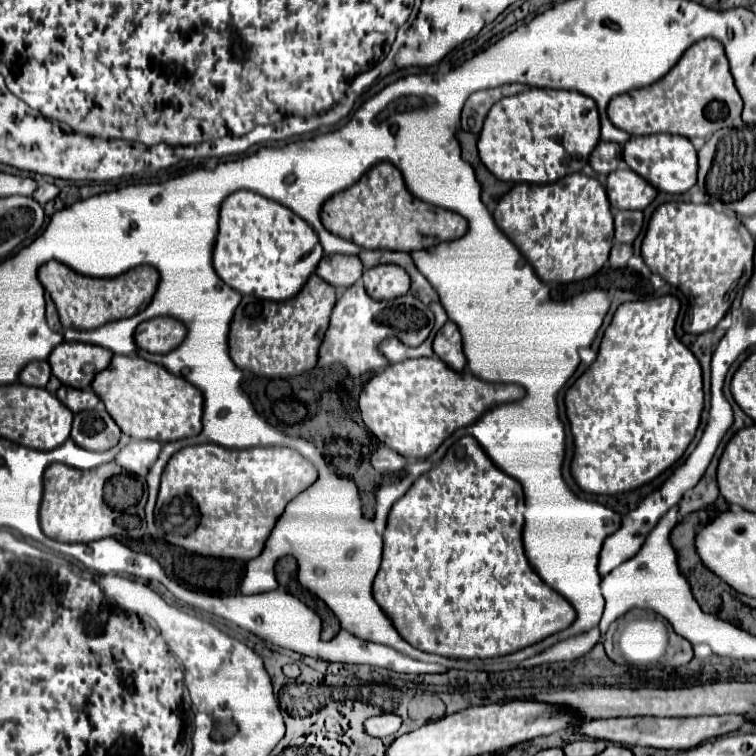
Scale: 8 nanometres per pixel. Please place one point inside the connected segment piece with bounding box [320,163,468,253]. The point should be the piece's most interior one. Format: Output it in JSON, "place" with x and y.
{"place":[379,212]}

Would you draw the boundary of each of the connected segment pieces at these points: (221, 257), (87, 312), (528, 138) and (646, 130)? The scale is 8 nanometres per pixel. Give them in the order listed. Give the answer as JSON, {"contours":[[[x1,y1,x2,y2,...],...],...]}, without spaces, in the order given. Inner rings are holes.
{"contours":[[[236,191,222,203,220,229,214,249,214,269,220,275,220,279,238,293,270,301,286,301,290,297,296,297,298,289,302,289,304,281,318,267,322,255,324,249,314,229,306,221,302,221,296,213,292,213,288,207,274,203,272,199,260,197,258,193,252,191]],[[60,261,44,263,38,271,38,277,44,289,50,293,64,329,96,329,110,321,138,315,140,309,144,311,152,303,160,281,160,275,154,267,134,267,114,279,90,279,74,273]],[[528,89,524,93,518,93,518,95,512,95,512,97,504,97,502,101,498,101,494,105,494,109,490,109,486,121,484,121,484,127,482,127,482,133,480,133,480,139,478,139,478,151,480,151,480,159,482,163,500,179,500,181,512,181,512,183,554,183,558,181,560,177,568,175,570,173,570,163,578,163,576,169,580,169,580,165,584,165,590,157,590,153,594,151,594,145,598,145,600,141,600,117,598,117,598,107,594,105,594,101,590,101,590,97,582,95,582,93,574,93,574,91,552,91,552,89]],[[716,39,698,41,694,47,690,47,682,55,682,59,676,63,676,67,666,77,652,83,650,87,642,87,642,89,634,89,630,93,618,95,608,105,610,121,618,129,622,129,622,131,626,131,630,135,672,133,672,135,682,135,682,137,688,137,688,139,708,137,708,135,716,133,718,129,734,127,740,113,742,113,742,97,740,97,738,89,734,87,734,79,730,75,730,67,728,67,728,59,724,55,724,47]]]}

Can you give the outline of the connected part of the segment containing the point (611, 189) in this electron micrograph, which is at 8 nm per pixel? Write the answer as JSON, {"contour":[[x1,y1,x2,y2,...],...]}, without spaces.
{"contour":[[616,169,608,175,606,193,610,205,616,209,638,209,644,211,656,197,656,189,638,177,638,173,630,173,630,169]]}

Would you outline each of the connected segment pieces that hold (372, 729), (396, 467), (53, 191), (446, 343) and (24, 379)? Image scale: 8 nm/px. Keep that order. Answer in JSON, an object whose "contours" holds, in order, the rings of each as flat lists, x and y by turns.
{"contours":[[[384,713,380,717,370,717,364,727,366,727,366,733,370,733,372,737,388,737,388,735,394,735,402,725,402,719,394,713]],[[380,445,378,449,372,451,372,465,380,473,394,473,394,471,402,471,404,469,406,457,398,455,396,451,388,449,386,445]],[[44,183,44,185,40,185,40,187,36,189,36,193,34,193,32,197,36,197,42,205,46,205,48,201,56,199,58,195,60,195,60,187,56,187,56,185,52,185,52,183]],[[446,321,446,325,436,333,434,353,456,371,462,371,466,367,466,357,462,351,462,335,456,323]],[[32,361,30,365,26,365,22,369,20,383,34,385,34,387,46,387,50,375,52,375,52,371,50,371,50,363,48,361]]]}

